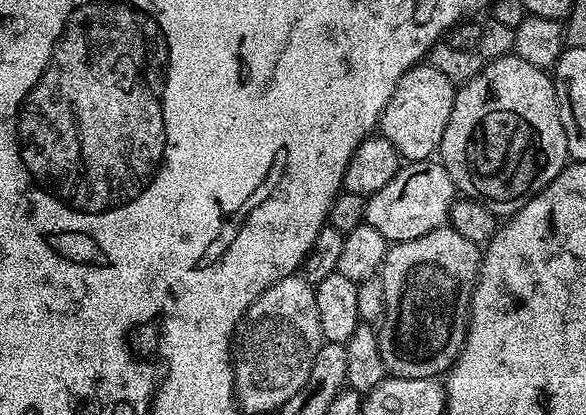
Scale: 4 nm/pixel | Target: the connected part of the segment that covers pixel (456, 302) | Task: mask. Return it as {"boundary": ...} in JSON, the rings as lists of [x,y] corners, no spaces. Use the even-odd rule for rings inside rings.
{"boundary":[[[446,224],[427,232],[427,236],[419,236],[415,240],[392,243],[386,249],[385,258],[381,262],[379,279],[383,284],[383,296],[385,297],[385,314],[379,323],[377,330],[377,343],[379,352],[383,356],[383,364],[386,371],[394,378],[437,378],[444,375],[453,367],[453,361],[461,354],[461,348],[465,344],[465,334],[469,330],[469,301],[473,298],[473,290],[477,286],[477,275],[481,273],[481,255],[478,243],[467,240],[467,236],[459,236],[452,225]]]}

